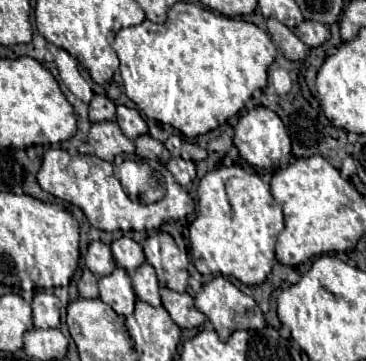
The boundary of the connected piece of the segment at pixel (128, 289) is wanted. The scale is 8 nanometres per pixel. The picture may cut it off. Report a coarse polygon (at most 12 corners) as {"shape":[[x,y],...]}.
{"shape":[[124,269],[100,277],[100,299],[120,317],[134,313],[136,295]]}

